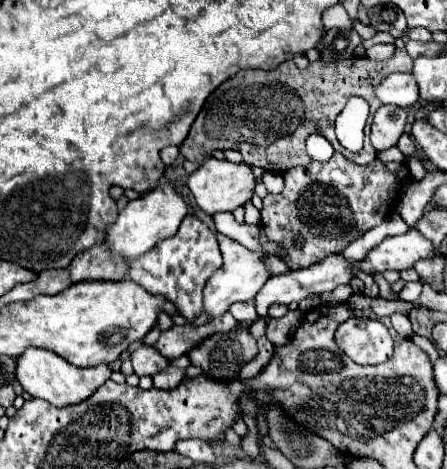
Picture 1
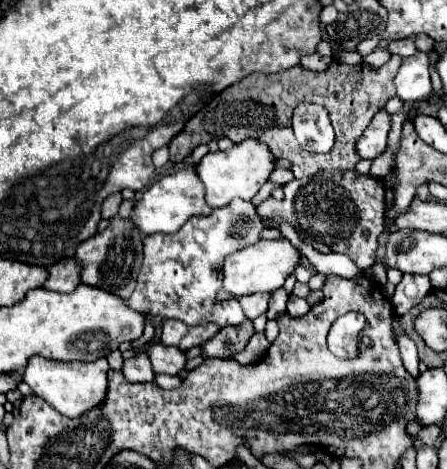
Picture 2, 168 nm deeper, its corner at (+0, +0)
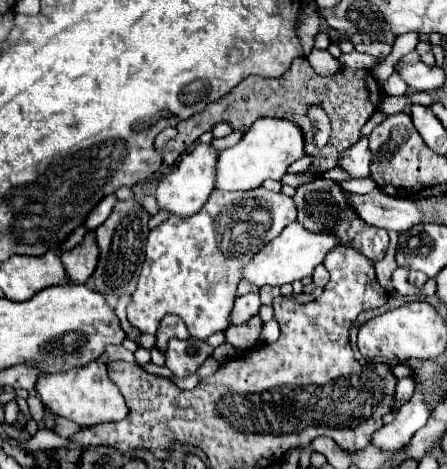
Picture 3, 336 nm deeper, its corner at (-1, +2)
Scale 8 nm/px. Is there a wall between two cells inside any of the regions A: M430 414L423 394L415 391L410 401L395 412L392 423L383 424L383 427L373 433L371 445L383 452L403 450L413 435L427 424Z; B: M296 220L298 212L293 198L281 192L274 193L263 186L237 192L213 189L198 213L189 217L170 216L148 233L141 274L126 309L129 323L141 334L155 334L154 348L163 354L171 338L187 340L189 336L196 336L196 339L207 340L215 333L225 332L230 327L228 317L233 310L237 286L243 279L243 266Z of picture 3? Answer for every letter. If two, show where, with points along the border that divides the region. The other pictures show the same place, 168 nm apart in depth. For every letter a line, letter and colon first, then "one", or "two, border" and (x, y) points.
A: one
B: two, border (155, 334), (159, 322), (167, 314), (175, 314), (182, 320), (190, 335)

